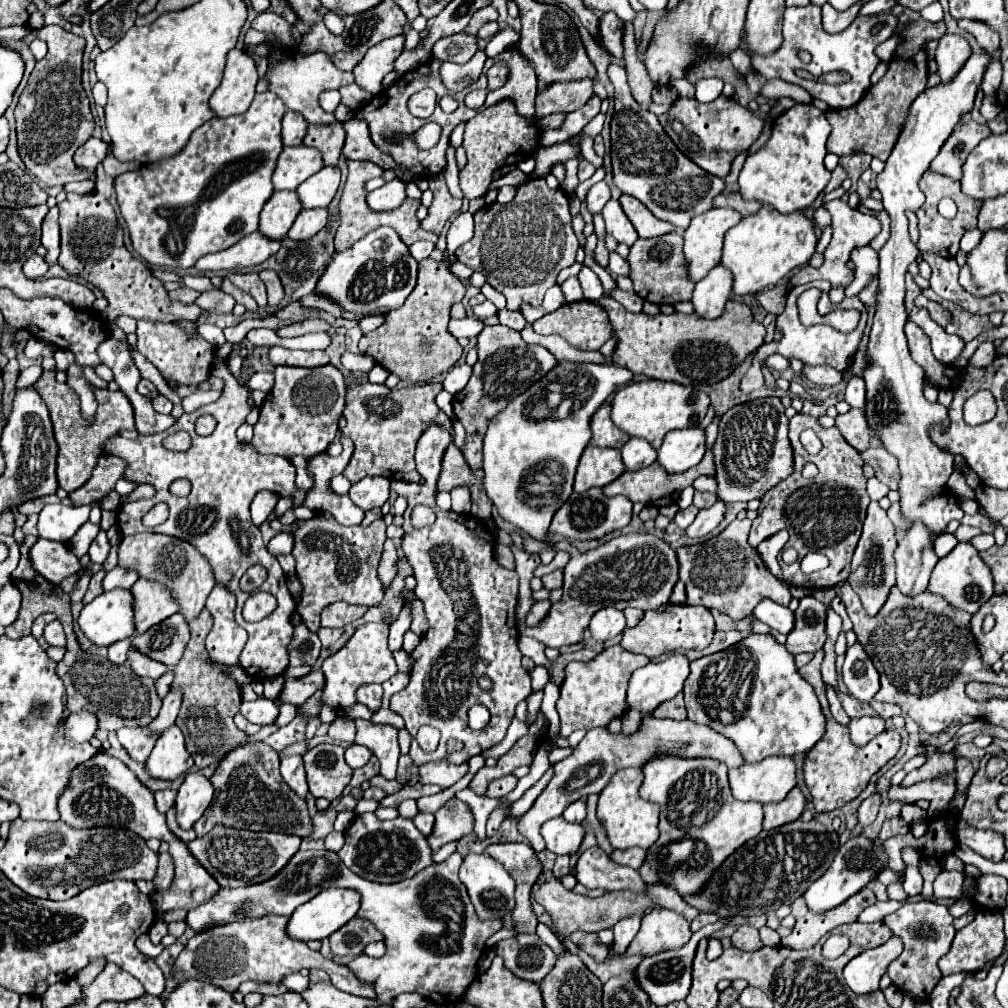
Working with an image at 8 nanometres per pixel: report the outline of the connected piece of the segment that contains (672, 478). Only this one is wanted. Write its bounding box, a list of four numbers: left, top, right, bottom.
[602,450,714,507]

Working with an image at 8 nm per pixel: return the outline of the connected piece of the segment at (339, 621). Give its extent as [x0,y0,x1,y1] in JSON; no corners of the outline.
[322,603,368,627]

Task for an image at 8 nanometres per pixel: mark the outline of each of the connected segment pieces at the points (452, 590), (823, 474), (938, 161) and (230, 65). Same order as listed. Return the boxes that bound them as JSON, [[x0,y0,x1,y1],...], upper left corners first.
[[390,427,532,765],[750,413,870,589],[928,119,990,181],[210,49,258,119]]

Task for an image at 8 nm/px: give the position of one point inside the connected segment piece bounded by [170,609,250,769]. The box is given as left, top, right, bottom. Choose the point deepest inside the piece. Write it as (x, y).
(207, 710)

